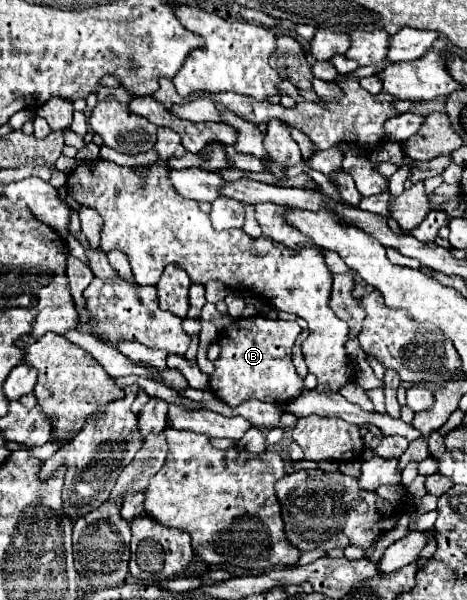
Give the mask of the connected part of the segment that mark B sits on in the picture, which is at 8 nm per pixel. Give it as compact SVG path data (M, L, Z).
M263 315L249 319L241 317L231 327L221 329L217 337L221 353L215 359L215 371L209 377L211 393L229 407L237 407L249 399L267 401L273 405L295 399L301 389L301 377L295 373L291 349L299 333L301 327L297 321L265 319Z

